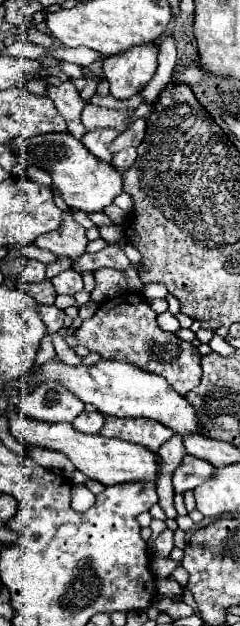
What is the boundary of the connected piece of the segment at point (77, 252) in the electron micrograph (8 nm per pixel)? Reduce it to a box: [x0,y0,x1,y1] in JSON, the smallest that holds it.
[34,211,88,265]

